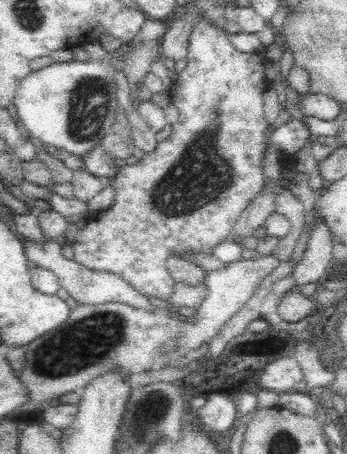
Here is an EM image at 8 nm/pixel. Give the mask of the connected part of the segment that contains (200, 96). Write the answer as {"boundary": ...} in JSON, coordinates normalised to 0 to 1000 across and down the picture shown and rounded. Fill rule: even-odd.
{"boundary":[[[602,35],[579,40],[548,68],[542,77],[542,123],[539,148],[516,163],[504,187],[487,189],[481,207],[493,214],[496,229],[516,242],[516,260],[496,275],[499,293],[487,306],[464,311],[447,324],[447,333],[435,333],[392,361],[352,366],[340,370],[329,388],[329,452],[314,456],[314,463],[285,463],[265,476],[248,482],[248,500],[228,507],[219,518],[219,533],[205,542],[213,553],[213,573],[239,584],[251,593],[280,597],[311,597],[346,612],[354,612],[389,641],[424,654],[458,654],[487,663],[493,645],[499,645],[499,612],[490,610],[484,588],[478,586],[481,566],[516,566],[530,562],[533,553],[565,553],[565,557],[611,557],[614,544],[643,535],[660,524],[674,493],[686,487],[695,469],[718,454],[718,445],[749,423],[749,416],[764,407],[764,385],[755,379],[752,350],[767,341],[767,328],[784,324],[778,300],[769,295],[775,271],[764,262],[758,205],[775,196],[775,178],[764,163],[764,137],[772,130],[752,117],[695,115],[683,110],[654,77],[640,73],[637,62],[614,57]]]}

